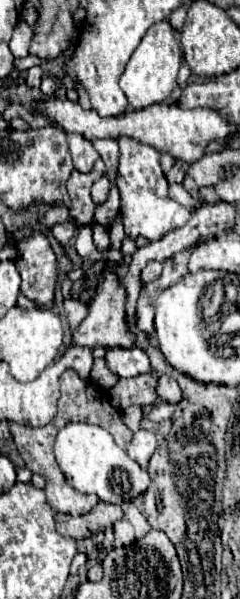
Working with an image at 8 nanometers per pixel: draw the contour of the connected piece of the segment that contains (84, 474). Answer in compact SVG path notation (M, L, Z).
M69 423L65 425L55 441L55 457L67 483L79 493L93 493L107 503L133 501L149 487L149 475L137 461L129 459L127 451L121 449L113 435L97 425Z

